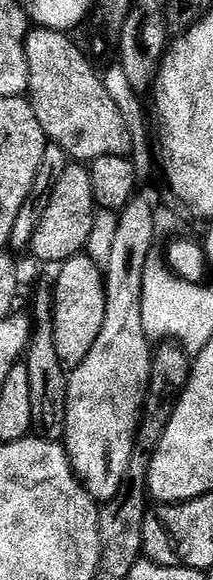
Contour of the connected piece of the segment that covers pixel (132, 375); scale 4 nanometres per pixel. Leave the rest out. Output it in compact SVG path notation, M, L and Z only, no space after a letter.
M105 262L103 273L105 275L105 323L95 340L95 348L91 348L91 352L87 354L87 360L83 360L83 364L79 364L68 375L63 435L65 454L69 458L73 473L77 475L78 482L85 487L85 491L94 500L108 500L115 497L117 495L117 489L121 487L121 481L125 479L125 473L131 464L133 445L137 443L137 424L141 409L145 407L145 395L149 393L149 380L152 376L152 364L154 360L154 351L152 349L149 350L151 341L145 334L143 316L141 315L141 289L143 288L143 276L145 275L145 269L142 268L141 262L125 262L125 266L117 266L117 270L113 270L113 266Z

